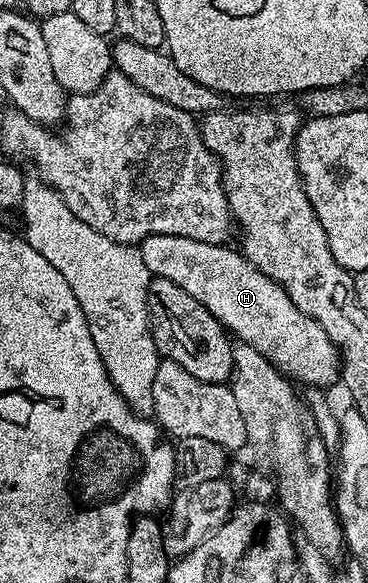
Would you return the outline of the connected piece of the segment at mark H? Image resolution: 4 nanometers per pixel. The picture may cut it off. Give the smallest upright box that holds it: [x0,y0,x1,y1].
[139,235,342,387]

